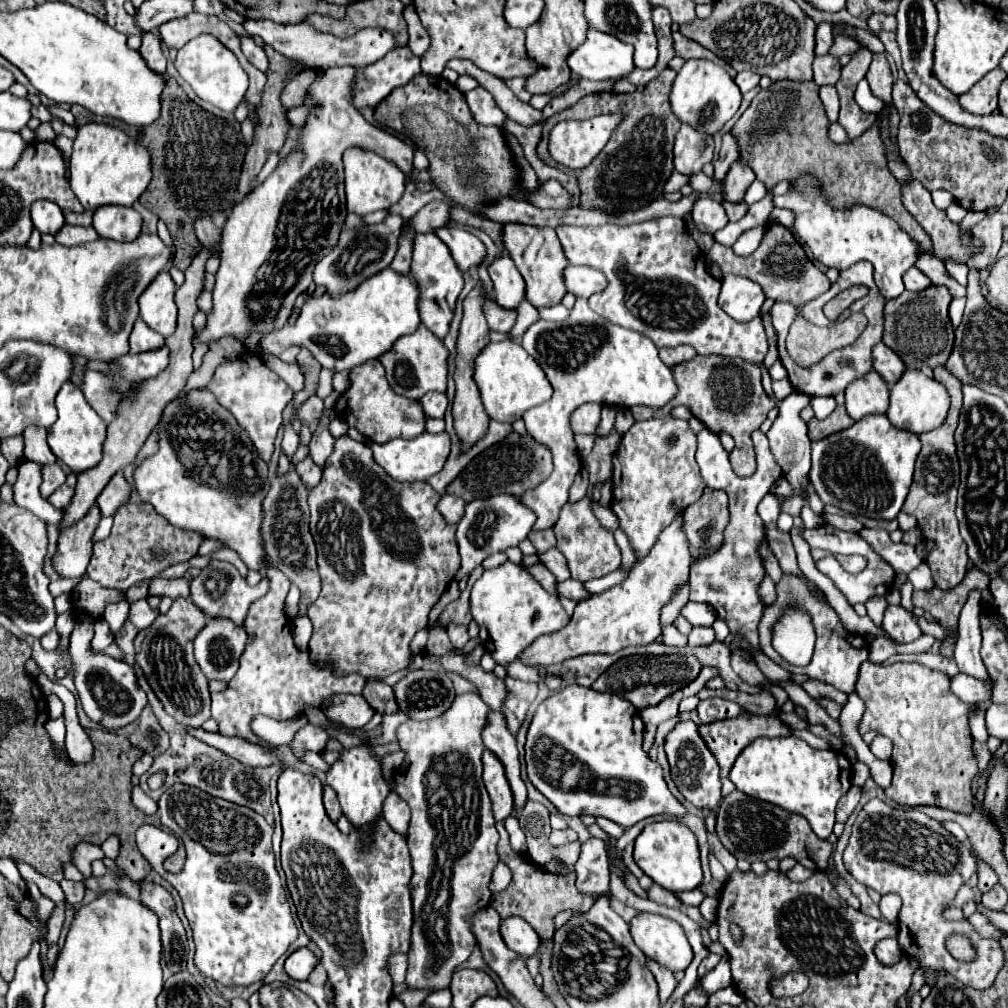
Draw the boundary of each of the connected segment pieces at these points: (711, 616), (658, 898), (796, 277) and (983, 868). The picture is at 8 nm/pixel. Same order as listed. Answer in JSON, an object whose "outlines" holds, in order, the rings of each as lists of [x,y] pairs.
{"outlines":[[[[688,601],[682,611],[680,611],[682,617],[686,617],[692,625],[712,625],[714,619],[716,619],[716,613],[710,605],[700,605],[700,603],[694,603],[694,601]]],[[[652,885],[652,887],[648,889],[648,897],[650,897],[652,901],[662,903],[662,905],[668,905],[668,907],[680,907],[680,909],[684,907],[682,901],[678,899],[678,895],[670,893],[668,889],[664,889],[664,887],[660,887],[660,885]]],[[[770,223],[760,247],[748,255],[748,257],[738,257],[730,247],[722,247],[720,243],[714,243],[714,247],[706,253],[706,259],[720,265],[722,275],[742,275],[748,277],[750,281],[758,283],[764,289],[764,295],[774,301],[788,301],[794,305],[802,305],[820,293],[830,289],[830,281],[824,271],[820,271],[804,253],[802,245],[794,237],[790,229],[786,229],[780,223]]],[[[970,849],[972,851],[972,855],[974,855],[974,859],[976,859],[976,875],[978,875],[978,889],[980,889],[981,893],[988,893],[996,883],[998,883],[998,875],[996,875],[996,871],[984,861],[984,859],[980,859],[978,855],[976,855],[976,851],[974,849]]]]}

